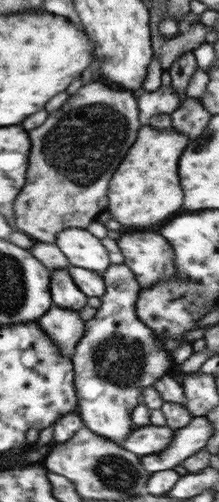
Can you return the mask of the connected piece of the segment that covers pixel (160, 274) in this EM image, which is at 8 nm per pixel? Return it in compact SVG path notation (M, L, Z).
M137 232L137 234L127 234L120 238L121 240L117 241L125 255L124 263L135 273L142 288L150 288L159 282L170 280L171 275L177 275L174 250L165 236L155 232Z

